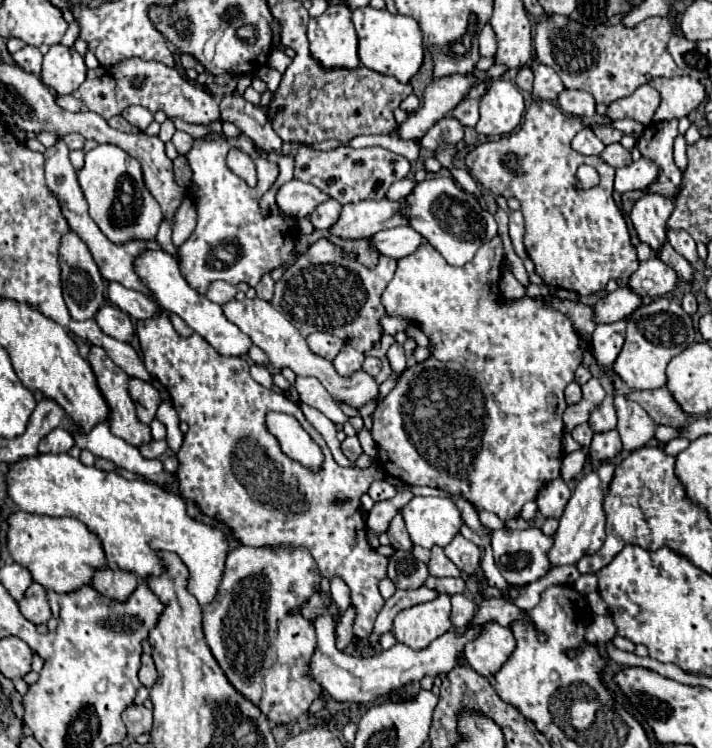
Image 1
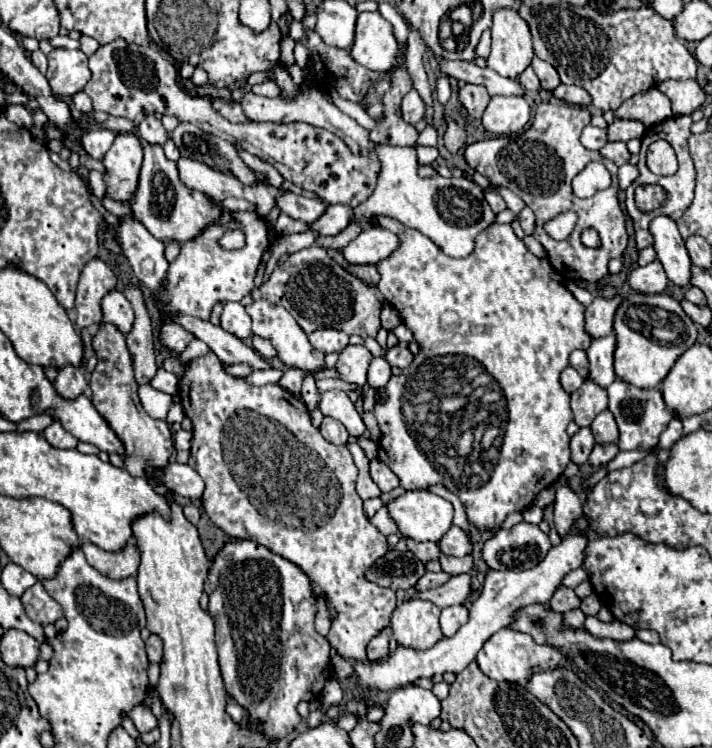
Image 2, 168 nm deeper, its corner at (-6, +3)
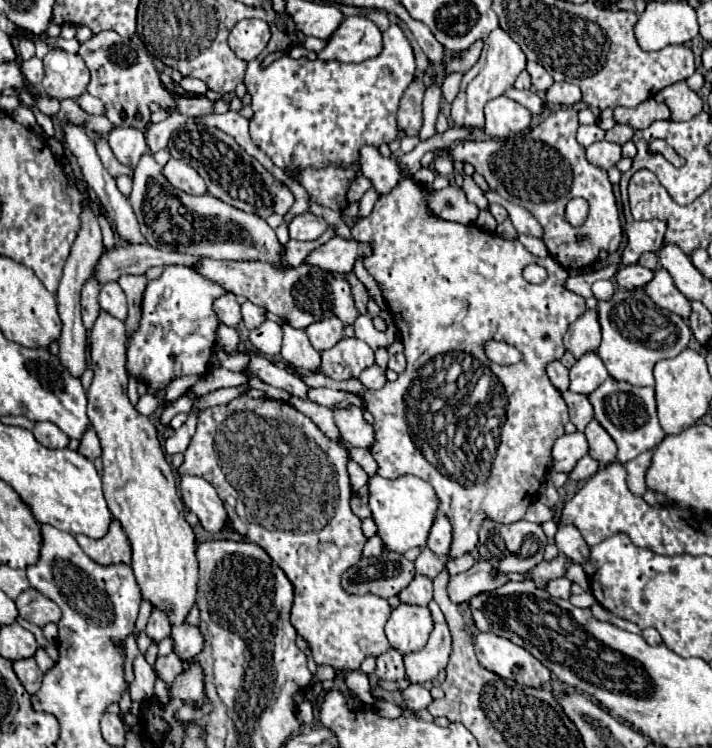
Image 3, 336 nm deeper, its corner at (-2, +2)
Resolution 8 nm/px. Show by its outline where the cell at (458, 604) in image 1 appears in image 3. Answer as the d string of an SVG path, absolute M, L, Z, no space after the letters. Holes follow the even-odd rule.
M446 621L436 623L426 647L418 653L404 655L408 679L412 683L424 683L436 679L438 673L446 667L450 653L452 653L452 637L448 623Z

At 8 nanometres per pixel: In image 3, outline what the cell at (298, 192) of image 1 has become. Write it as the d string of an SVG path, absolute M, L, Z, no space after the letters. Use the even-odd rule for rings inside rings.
M170 159L164 165L164 177L178 189L182 189L188 195L206 195L208 187L204 185L204 179L196 173L196 169L192 169L188 163L178 161L178 159Z

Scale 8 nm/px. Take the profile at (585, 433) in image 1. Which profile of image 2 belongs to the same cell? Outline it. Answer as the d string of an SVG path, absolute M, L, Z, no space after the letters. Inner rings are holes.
M580 428L572 438L570 438L570 452L572 452L572 462L582 466L590 452L594 448L594 436L590 432L590 428Z

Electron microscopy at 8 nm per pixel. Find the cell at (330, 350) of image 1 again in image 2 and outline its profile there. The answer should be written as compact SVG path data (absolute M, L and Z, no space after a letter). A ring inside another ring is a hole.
M324 328L324 330L316 330L308 336L310 344L320 350L322 354L330 354L330 352L342 352L348 346L348 334L342 330L334 330L334 328Z

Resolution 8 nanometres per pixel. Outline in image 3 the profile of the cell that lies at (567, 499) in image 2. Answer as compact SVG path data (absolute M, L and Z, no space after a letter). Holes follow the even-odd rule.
M562 525L556 531L556 547L560 553L570 557L574 563L584 563L588 557L588 545L574 525Z

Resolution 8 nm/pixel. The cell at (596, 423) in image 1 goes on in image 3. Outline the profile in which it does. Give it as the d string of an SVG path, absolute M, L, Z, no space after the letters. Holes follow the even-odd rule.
M596 419L588 423L584 435L590 445L590 457L594 457L596 461L600 461L604 465L612 463L616 459L616 443Z

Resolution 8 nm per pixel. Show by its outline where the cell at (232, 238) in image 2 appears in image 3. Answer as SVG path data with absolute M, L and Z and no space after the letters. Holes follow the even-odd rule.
M144 153L140 157L140 163L134 167L134 187L130 193L130 205L138 217L142 235L146 237L148 245L156 249L176 249L178 253L188 253L188 255L200 255L200 257L210 257L210 259L234 259L234 261L268 261L272 265L284 263L278 255L280 243L276 239L274 229L258 215L244 213L212 195L186 195L184 191L172 187L168 179L162 175L162 165L154 161L150 153Z

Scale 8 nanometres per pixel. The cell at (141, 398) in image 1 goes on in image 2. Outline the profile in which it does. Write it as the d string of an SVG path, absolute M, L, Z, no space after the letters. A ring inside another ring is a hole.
M138 284L126 286L124 294L136 312L134 326L126 336L128 350L132 354L135 380L138 384L148 384L158 370L156 360L154 360L152 320L150 320L150 314L148 314L148 308L144 304L144 296L142 296L142 290Z

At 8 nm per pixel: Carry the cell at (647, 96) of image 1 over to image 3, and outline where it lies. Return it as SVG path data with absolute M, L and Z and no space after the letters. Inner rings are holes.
M652 97L642 101L638 107L616 107L614 109L614 119L618 123L626 123L632 129L644 129L650 123L658 121L658 119L670 119L670 109L664 103L654 101Z

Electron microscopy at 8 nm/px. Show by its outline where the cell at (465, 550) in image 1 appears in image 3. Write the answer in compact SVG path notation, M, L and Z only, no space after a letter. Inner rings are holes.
M438 515L430 529L430 535L428 535L428 547L438 557L446 557L450 543L452 543L452 525L444 515Z

